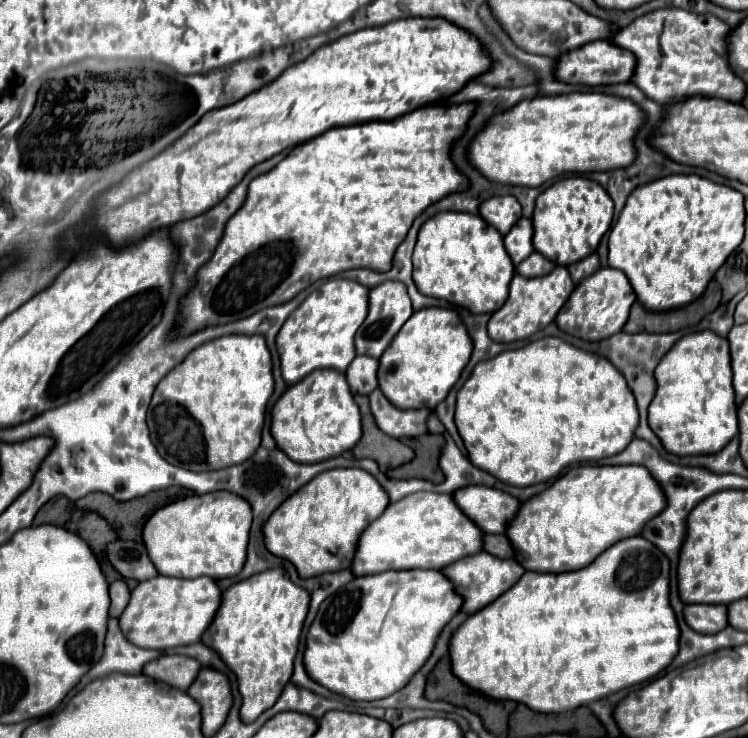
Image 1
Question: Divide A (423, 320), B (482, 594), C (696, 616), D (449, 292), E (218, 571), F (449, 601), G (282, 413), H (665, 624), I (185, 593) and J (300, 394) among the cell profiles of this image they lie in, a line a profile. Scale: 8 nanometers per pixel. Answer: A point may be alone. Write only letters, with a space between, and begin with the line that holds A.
A
B
C
D
E
F
G J
H
I

